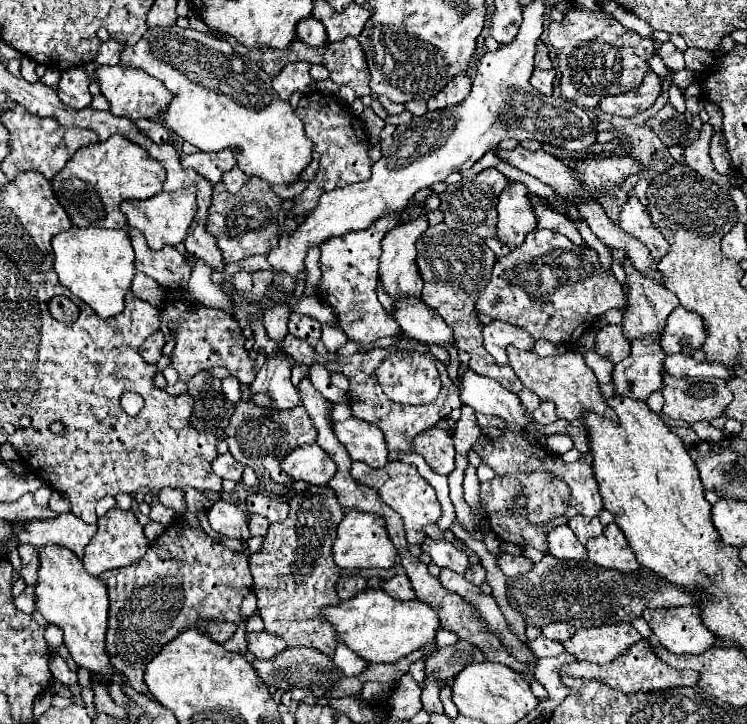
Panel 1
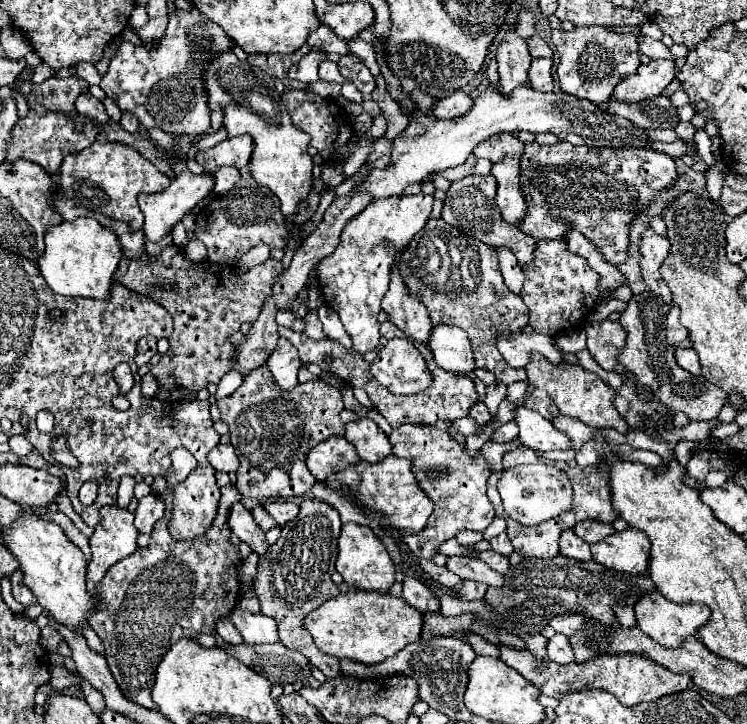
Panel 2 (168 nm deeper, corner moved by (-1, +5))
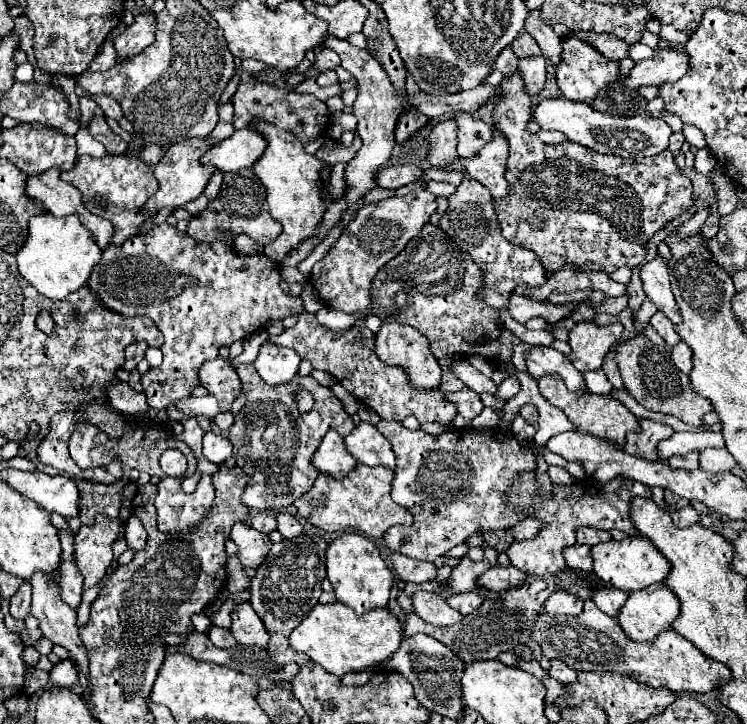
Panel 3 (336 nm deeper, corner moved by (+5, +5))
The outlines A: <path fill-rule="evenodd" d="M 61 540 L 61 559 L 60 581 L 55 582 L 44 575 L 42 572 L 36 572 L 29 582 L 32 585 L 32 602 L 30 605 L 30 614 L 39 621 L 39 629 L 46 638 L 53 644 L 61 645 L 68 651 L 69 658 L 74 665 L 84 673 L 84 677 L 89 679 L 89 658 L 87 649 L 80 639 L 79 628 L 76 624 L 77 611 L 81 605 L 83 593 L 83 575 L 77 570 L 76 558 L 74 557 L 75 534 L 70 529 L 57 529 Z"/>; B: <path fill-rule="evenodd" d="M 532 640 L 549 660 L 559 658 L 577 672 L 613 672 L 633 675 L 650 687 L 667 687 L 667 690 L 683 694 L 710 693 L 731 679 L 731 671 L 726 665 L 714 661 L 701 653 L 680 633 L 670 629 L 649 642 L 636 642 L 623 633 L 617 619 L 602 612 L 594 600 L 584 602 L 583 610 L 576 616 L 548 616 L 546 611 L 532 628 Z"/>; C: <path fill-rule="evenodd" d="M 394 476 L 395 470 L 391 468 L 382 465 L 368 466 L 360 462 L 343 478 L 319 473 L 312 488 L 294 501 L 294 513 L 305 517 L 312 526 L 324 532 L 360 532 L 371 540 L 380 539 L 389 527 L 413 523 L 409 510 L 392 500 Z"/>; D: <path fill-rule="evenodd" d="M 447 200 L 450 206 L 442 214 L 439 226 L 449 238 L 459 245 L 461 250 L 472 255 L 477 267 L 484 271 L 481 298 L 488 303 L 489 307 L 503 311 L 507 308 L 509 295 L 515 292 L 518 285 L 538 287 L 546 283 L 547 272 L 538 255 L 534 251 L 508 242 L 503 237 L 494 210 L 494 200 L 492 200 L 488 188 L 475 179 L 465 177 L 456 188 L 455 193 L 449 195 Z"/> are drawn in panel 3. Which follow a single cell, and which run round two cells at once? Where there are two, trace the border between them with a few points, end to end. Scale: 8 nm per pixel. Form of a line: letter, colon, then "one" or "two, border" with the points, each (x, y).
A: two, border (58, 582), (59, 596), (75, 610)
B: one
C: one
D: one

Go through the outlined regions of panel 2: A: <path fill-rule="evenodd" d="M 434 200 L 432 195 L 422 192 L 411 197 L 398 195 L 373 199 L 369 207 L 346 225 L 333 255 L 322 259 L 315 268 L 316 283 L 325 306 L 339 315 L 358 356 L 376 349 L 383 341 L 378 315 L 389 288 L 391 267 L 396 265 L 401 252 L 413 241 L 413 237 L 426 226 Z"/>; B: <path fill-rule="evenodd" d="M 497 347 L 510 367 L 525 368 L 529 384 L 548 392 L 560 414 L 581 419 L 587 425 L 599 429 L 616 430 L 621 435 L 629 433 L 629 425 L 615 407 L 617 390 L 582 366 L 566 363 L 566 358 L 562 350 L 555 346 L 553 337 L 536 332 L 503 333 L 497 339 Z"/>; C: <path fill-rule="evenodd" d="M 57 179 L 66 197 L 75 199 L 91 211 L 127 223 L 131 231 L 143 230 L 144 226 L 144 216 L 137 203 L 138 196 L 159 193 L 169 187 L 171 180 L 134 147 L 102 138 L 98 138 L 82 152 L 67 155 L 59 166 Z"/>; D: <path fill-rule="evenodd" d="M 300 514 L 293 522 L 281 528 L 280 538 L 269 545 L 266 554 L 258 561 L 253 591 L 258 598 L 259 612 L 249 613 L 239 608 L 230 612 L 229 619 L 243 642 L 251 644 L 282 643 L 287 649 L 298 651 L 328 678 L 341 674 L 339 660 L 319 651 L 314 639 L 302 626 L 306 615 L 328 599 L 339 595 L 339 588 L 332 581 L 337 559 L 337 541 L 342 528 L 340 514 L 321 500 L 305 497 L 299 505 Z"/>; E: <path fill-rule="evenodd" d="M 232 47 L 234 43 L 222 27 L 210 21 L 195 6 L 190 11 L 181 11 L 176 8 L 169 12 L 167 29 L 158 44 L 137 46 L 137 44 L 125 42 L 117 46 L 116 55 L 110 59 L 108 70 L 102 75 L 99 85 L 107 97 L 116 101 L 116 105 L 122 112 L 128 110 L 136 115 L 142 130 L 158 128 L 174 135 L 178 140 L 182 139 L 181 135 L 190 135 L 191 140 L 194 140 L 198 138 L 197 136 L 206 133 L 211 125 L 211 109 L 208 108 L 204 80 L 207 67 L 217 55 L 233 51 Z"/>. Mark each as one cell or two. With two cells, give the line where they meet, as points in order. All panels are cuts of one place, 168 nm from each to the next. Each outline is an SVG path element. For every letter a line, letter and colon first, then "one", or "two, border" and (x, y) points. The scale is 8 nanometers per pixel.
A: one
B: two, border (566, 363), (553, 364), (539, 353), (535, 353), (525, 368)
C: one
D: two, border (259, 612), (270, 616), (274, 620), (279, 641)
E: one

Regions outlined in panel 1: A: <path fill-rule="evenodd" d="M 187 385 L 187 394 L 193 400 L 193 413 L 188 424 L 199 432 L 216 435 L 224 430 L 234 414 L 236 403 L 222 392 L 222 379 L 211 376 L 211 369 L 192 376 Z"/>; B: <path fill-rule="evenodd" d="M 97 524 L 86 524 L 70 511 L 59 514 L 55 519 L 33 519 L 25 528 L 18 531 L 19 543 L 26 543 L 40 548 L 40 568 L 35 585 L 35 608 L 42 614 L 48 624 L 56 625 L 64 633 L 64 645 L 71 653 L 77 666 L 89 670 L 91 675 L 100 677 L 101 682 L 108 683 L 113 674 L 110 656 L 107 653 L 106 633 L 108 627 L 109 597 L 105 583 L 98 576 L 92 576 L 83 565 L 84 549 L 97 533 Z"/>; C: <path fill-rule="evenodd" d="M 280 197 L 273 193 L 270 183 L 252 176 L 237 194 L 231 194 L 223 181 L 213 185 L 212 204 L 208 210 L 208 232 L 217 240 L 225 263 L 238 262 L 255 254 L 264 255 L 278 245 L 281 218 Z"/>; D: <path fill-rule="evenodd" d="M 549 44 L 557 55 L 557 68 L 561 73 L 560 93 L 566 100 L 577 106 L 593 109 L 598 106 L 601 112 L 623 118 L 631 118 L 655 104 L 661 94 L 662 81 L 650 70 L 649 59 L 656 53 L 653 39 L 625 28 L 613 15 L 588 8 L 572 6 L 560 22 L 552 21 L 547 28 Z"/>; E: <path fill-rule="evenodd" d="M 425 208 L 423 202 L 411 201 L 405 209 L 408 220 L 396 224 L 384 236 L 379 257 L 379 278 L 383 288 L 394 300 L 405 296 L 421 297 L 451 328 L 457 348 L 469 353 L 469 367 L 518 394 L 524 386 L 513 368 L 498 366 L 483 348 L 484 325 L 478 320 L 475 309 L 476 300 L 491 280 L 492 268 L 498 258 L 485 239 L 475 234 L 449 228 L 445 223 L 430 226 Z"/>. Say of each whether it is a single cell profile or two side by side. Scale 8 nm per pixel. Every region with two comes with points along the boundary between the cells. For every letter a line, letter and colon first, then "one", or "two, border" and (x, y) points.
A: one
B: two, border (40, 549), (52, 542), (70, 549), (81, 559)
C: one
D: two, border (650, 71), (644, 74), (640, 83), (633, 89), (624, 93), (606, 95), (598, 105)
E: two, border (429, 225), (416, 239), (415, 243), (417, 252), (416, 265), (423, 283), (420, 296)

